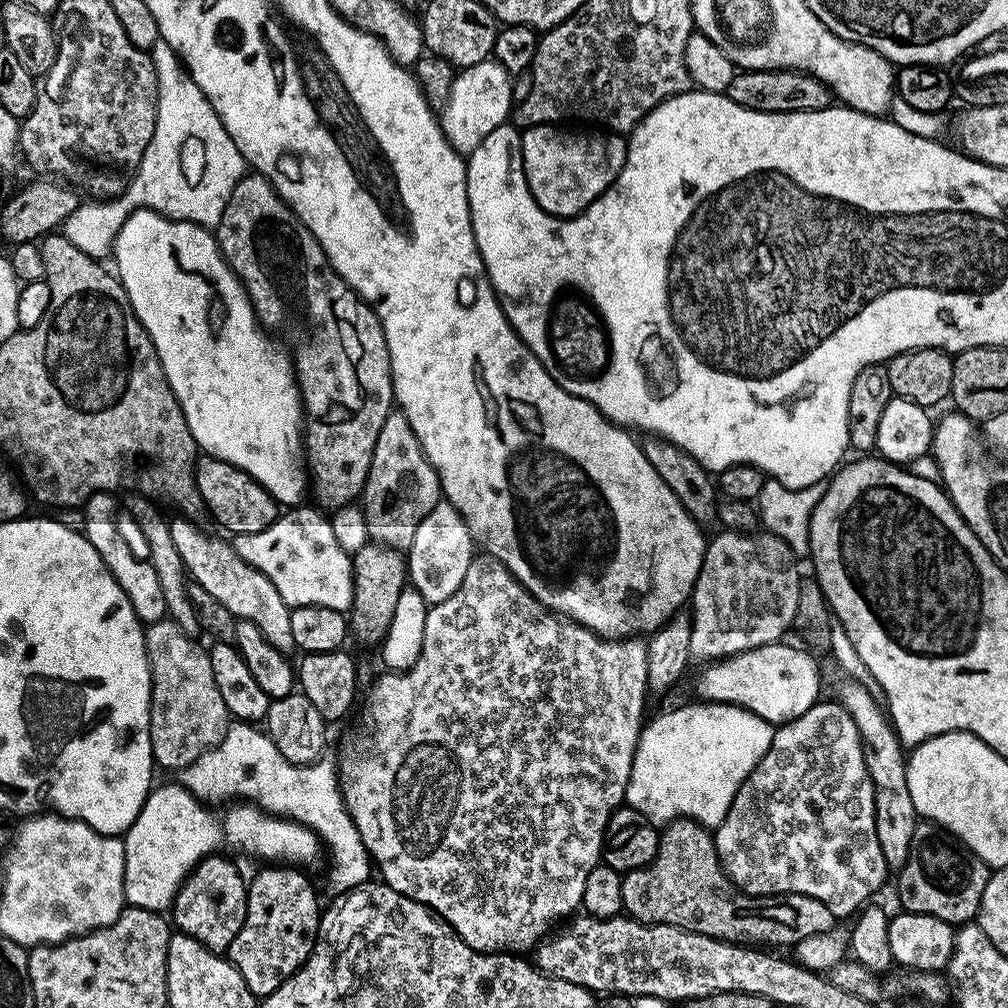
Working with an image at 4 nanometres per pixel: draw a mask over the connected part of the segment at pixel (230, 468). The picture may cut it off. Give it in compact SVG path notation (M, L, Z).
M210 455L197 459L196 485L204 500L204 507L231 534L250 534L266 530L281 515L281 505L248 472L235 468L230 462L215 460Z

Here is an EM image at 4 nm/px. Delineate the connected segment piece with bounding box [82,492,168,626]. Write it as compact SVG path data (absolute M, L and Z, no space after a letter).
M99 492L89 498L88 503L83 505L82 513L88 519L86 535L94 550L106 562L110 574L122 586L126 598L130 598L130 606L134 606L134 614L140 619L141 624L147 626L165 619L168 607L166 598L162 594L162 585L158 582L158 574L154 574L154 566L143 555L135 556L130 545L124 541L122 533L116 529L112 519L116 516L116 499L111 492Z

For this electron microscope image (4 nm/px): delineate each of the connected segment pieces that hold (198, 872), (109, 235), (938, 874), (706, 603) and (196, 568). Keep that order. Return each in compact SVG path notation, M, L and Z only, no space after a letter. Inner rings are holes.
M213 854L201 860L185 878L176 901L172 903L170 920L179 931L193 936L197 942L220 954L230 946L230 942L234 942L238 930L242 930L247 905L246 880L240 877L239 870L224 854Z
M160 39L150 49L150 55L158 86L158 118L154 126L154 138L150 138L150 146L146 146L146 154L142 154L136 177L121 196L100 198L95 202L81 202L74 214L64 219L62 225L62 234L70 238L70 242L74 242L78 250L82 250L82 254L98 261L103 261L104 255L107 257L111 253L116 231L124 225L130 213L137 212L139 208L161 212L163 216L169 216L172 220L189 220L191 224L198 224L202 228L215 229L222 218L222 210L226 210L226 202L234 186L246 174L246 165L238 146L234 146L234 142L226 134L218 114L194 82L188 69L181 64L174 49Z
M917 823L906 862L898 870L897 876L900 877L896 880L896 896L903 911L921 912L942 918L950 925L963 926L976 919L990 869L969 848L949 836L939 824Z
M724 530L721 531L721 533L721 536L716 536L713 538L713 540L711 537L711 539L707 541L706 547L704 549L704 557L702 558L702 570L698 574L696 584L692 588L692 594L690 597L690 615L692 618L692 630L690 632L690 650L692 651L693 657L695 657L697 661L704 660L700 662L715 662L717 660L725 660L727 656L736 656L740 652L745 652L746 650L754 650L758 646L766 646L767 644L774 644L783 641L785 639L784 631L786 631L787 628L795 622L796 616L798 620L798 613L800 612L800 582L802 579L802 573L800 573L799 570L796 569L796 563L798 563L798 560L797 557L793 555L791 546L784 542L782 538L769 534L749 534L747 532L733 532L731 530Z
M176 518L170 523L170 535L174 538L174 546L178 546L178 554L182 554L182 562L191 579L210 598L218 598L226 610L235 616L237 620L254 622L262 630L262 634L268 642L279 648L281 652L288 654L296 648L294 633L290 627L290 614L292 609L278 594L278 586L266 578L254 566L247 564L244 559L236 552L231 543L219 540L216 536L211 536L208 532L203 532L199 528L199 523L193 522L188 518ZM291 650L291 651L290 651Z

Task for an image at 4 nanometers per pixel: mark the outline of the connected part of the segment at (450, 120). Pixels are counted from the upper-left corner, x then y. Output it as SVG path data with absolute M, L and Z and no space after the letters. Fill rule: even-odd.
M495 58L457 71L446 106L438 112L440 128L444 131L446 142L450 142L455 152L459 152L465 158L471 156L474 150L478 150L482 138L490 134L490 130L509 119L514 108L512 84L513 77L509 76L508 71Z

